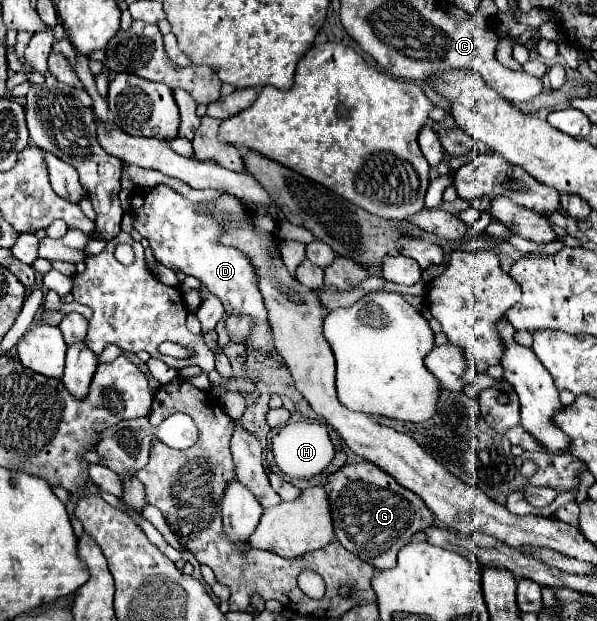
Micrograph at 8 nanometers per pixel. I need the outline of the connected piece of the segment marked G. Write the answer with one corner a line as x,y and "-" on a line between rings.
371,462
347,464
335,474
329,474
327,486
331,488
329,504
335,526
335,536
341,546
355,552
361,560
371,562
375,568
393,568
397,564
397,552
409,538
433,524
435,516
425,502
411,490
397,484
381,468

